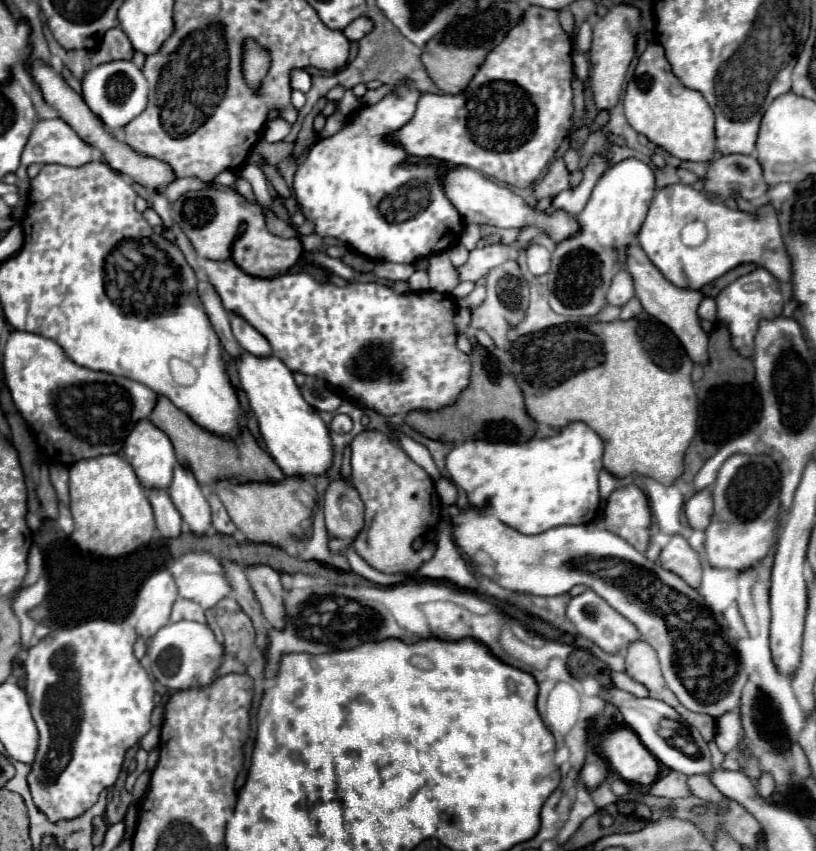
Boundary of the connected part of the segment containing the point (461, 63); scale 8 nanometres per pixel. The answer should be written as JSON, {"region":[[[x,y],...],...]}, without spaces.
{"region":[[[433,39],[427,43],[421,61],[443,93],[461,93],[477,73],[485,55],[487,49],[483,47],[457,47]]]}

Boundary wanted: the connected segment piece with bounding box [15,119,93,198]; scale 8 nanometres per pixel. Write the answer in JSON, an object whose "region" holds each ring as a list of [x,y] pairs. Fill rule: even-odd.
{"region":[[[45,119],[39,121],[27,141],[27,147],[21,155],[21,164],[16,171],[17,187],[21,191],[19,194],[27,198],[30,189],[30,178],[27,174],[27,168],[31,163],[57,163],[57,165],[67,165],[67,167],[81,167],[85,163],[93,161],[93,145],[89,145],[87,141],[83,141],[69,123],[65,123],[63,119]]]}

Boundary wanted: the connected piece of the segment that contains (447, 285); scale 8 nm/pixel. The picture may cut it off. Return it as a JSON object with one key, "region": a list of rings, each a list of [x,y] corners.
{"region":[[[437,253],[429,257],[429,289],[437,293],[451,293],[457,287],[457,271],[451,265],[447,253]]]}

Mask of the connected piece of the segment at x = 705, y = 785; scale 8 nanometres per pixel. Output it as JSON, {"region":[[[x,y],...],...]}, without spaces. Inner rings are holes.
{"region":[[[691,775],[687,779],[687,785],[689,785],[691,793],[695,793],[701,799],[705,799],[707,803],[721,803],[723,805],[723,801],[721,801],[723,797],[715,789],[715,785],[711,783],[711,777],[709,775]]]}

